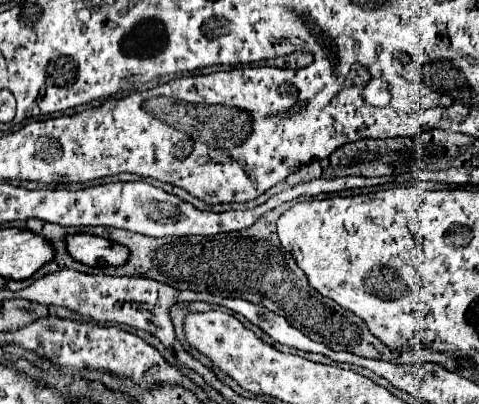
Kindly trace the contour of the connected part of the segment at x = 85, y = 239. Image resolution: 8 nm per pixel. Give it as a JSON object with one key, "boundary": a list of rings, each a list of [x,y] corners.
{"boundary":[[[74,233],[64,237],[68,255],[90,267],[108,267],[108,265],[122,265],[126,261],[128,253],[122,249],[122,245],[112,243],[108,239],[90,235],[90,233]]]}

